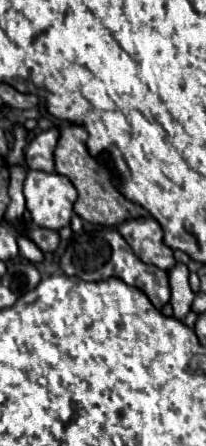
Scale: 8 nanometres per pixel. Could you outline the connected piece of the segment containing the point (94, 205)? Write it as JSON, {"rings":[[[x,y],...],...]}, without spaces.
{"rings":[[[63,125],[59,129],[59,133],[61,133],[61,137],[59,137],[59,143],[55,149],[55,171],[59,175],[69,177],[71,183],[77,187],[79,199],[75,203],[75,213],[81,219],[85,219],[89,223],[99,223],[99,225],[119,225],[127,219],[149,215],[141,205],[125,199],[117,191],[117,187],[113,185],[111,175],[109,175],[109,167],[105,163],[101,165],[99,159],[95,159],[87,153],[87,145],[85,145],[87,143],[87,131],[81,125]]]}

